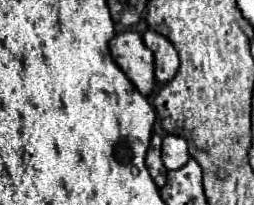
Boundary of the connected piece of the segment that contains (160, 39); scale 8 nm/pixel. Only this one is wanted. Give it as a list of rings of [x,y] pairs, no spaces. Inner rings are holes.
[[[148,29],[142,35],[142,39],[144,39],[144,45],[154,53],[154,59],[156,59],[156,81],[168,83],[180,67],[176,49],[172,47],[172,43],[164,35],[160,35],[152,29]]]

